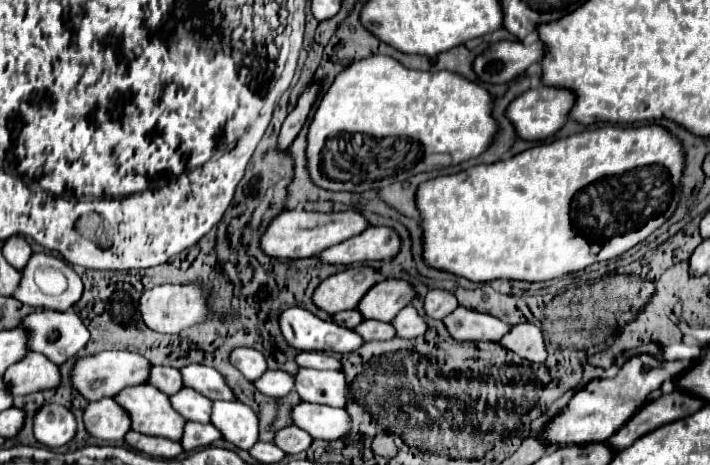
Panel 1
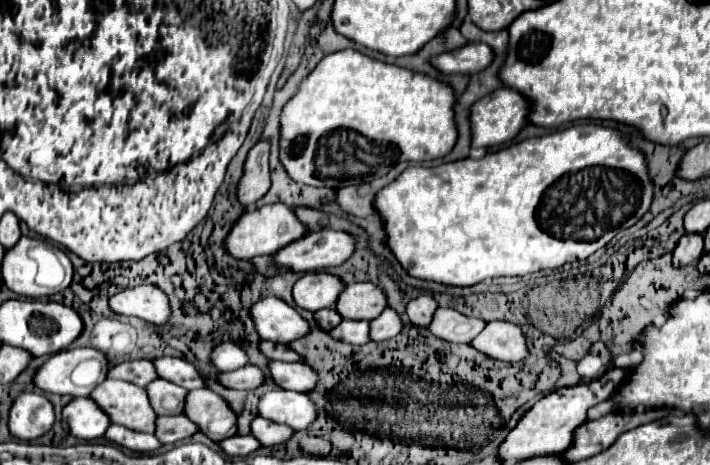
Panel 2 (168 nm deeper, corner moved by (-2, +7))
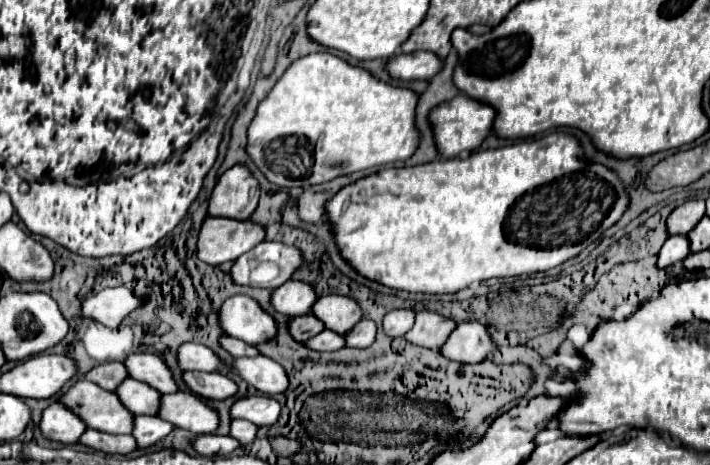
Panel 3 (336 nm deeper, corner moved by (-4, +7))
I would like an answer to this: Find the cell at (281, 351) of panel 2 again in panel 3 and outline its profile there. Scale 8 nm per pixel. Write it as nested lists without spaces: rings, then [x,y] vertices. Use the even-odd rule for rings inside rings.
[[[227,335],[219,337],[219,345],[221,345],[229,355],[233,355],[233,357],[257,357],[257,355],[259,355],[253,345],[247,345],[247,343],[243,343],[243,341],[239,341],[239,339],[233,339],[233,337],[227,337]]]

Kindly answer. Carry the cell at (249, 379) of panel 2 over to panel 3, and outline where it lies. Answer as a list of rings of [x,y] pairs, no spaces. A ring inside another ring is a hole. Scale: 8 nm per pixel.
[[[183,371],[183,383],[201,399],[227,399],[235,395],[237,385],[229,377],[219,373],[203,373],[203,371]]]

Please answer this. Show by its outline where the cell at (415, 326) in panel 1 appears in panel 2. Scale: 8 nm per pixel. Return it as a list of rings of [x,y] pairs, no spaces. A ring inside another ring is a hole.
[[[387,307],[377,319],[371,321],[371,341],[385,341],[385,339],[393,339],[397,337],[405,327],[405,321],[403,317]]]

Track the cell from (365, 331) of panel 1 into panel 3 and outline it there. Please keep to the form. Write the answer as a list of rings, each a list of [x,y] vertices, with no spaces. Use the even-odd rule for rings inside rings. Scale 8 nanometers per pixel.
[[[323,329],[319,335],[311,337],[307,343],[303,343],[305,347],[311,347],[311,351],[337,351],[341,347],[345,347],[345,339],[343,335]]]

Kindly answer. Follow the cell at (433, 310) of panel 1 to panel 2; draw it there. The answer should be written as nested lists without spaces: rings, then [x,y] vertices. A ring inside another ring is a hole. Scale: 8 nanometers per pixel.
[[[421,293],[419,297],[411,299],[407,305],[407,317],[415,325],[429,325],[433,319],[433,311],[437,311],[439,303],[433,293]]]

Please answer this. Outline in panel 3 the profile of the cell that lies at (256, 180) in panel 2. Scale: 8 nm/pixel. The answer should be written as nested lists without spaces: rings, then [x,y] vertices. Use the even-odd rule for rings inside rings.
[[[235,165],[227,169],[219,179],[209,197],[211,217],[229,217],[247,221],[259,201],[259,183],[247,167]]]

